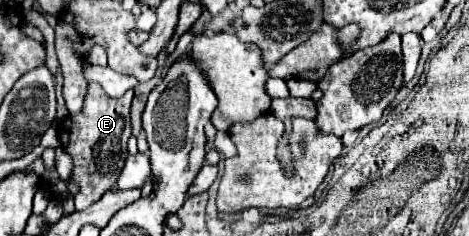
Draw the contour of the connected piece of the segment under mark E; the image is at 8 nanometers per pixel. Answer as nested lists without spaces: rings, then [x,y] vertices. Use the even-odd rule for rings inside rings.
[[[90,83],[80,115],[68,115],[58,125],[60,143],[74,159],[74,173],[70,179],[80,185],[80,193],[74,195],[76,211],[88,209],[116,185],[116,177],[128,157],[126,141],[130,137],[130,101],[132,91],[126,91],[120,99],[112,99],[98,83]]]

